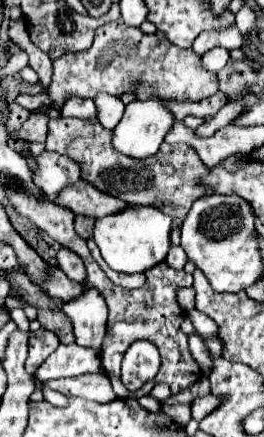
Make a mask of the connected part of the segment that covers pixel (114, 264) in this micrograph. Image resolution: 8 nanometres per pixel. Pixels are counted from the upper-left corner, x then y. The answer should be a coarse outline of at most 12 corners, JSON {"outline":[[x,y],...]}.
{"outline":[[130,204],[96,218],[106,264],[138,274],[170,250],[172,218]]}

